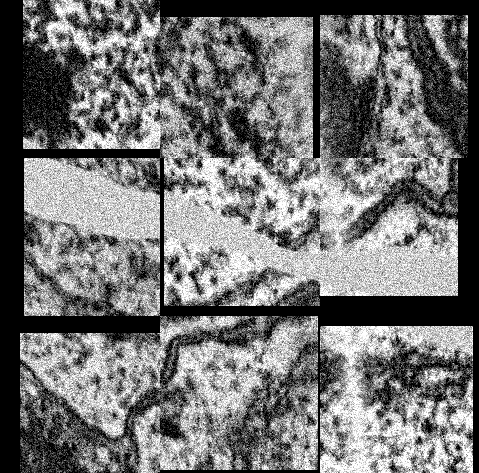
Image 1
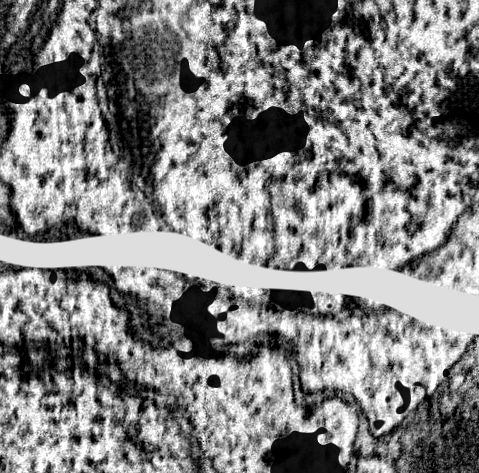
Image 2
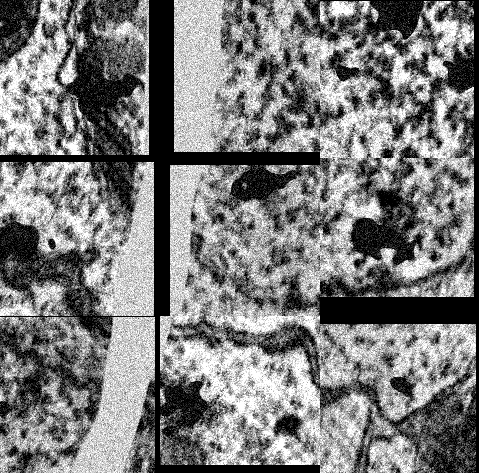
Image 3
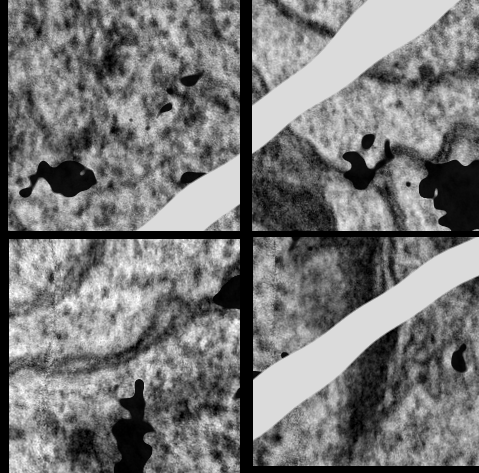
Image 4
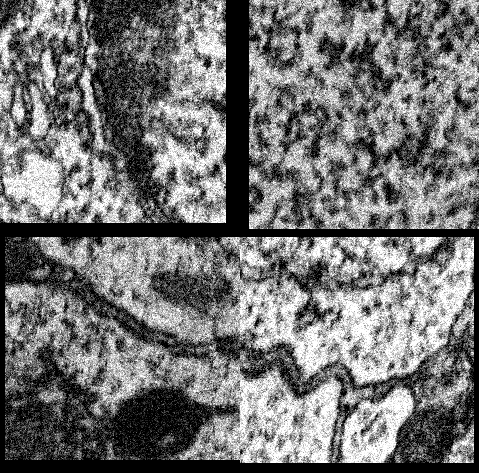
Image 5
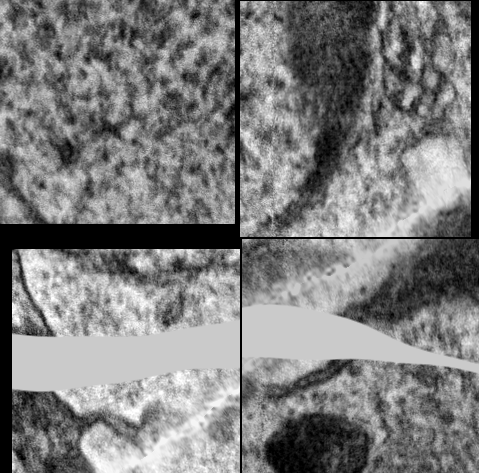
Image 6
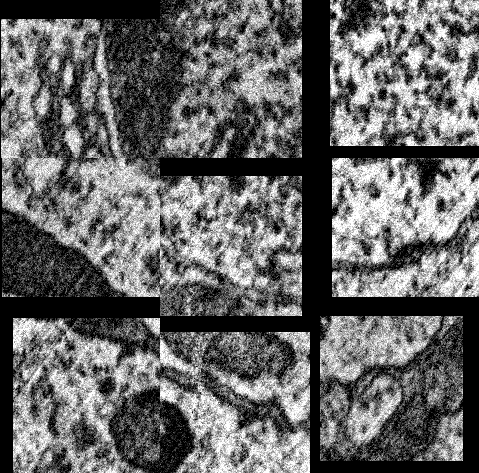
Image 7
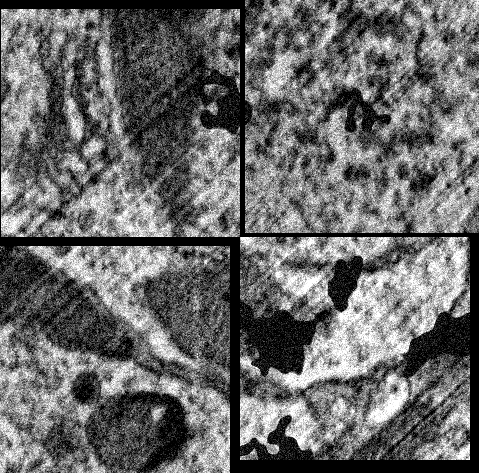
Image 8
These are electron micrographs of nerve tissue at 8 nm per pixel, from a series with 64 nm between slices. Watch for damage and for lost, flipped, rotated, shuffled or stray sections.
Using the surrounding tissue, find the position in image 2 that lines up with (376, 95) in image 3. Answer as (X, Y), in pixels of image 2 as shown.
(357, 73)

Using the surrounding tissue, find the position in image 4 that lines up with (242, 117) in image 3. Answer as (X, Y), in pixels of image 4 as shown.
(275, 329)

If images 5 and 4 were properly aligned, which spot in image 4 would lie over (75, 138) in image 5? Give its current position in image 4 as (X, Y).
(411, 393)

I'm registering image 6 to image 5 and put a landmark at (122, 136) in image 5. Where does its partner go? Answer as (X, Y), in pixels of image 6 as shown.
(344, 124)

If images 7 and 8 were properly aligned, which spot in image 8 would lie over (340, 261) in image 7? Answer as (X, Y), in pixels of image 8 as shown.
(318, 265)

